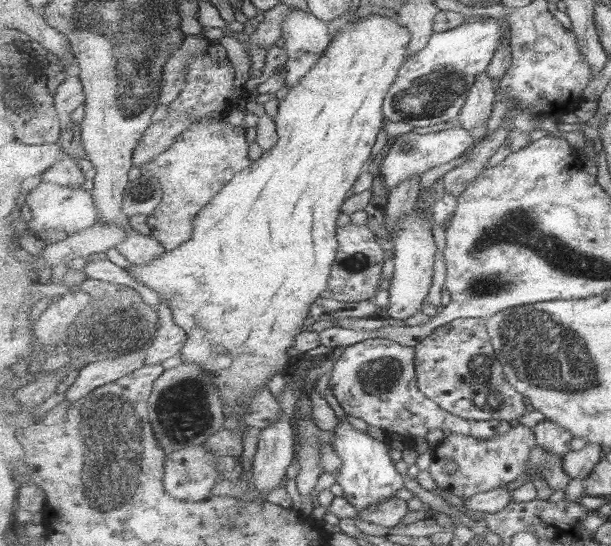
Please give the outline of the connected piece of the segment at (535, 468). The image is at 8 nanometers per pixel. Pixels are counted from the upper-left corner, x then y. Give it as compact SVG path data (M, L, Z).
M536 445L530 454L528 468L519 479L519 484L527 480L532 482L536 477L544 477L554 491L565 489L566 485L572 481L572 477L564 470L563 463L564 458L560 454L554 454L544 446Z

